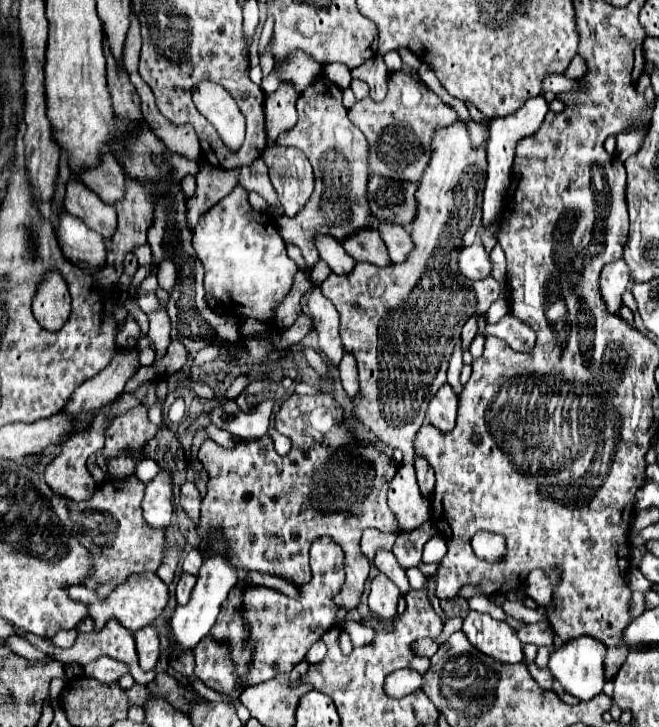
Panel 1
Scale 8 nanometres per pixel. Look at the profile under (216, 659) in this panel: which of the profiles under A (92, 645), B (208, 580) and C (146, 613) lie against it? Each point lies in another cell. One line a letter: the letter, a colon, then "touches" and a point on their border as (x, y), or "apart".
A: apart
B: touches (199, 641)
C: apart

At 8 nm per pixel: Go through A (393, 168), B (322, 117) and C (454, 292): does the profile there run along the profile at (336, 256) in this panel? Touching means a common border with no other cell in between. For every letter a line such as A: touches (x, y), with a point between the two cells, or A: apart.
A: apart
B: touches (325, 236)
C: touches (345, 275)

